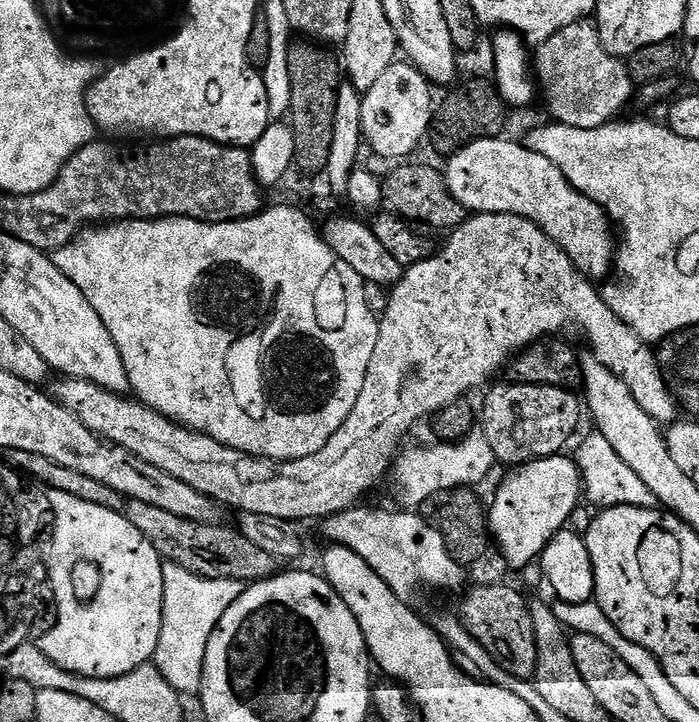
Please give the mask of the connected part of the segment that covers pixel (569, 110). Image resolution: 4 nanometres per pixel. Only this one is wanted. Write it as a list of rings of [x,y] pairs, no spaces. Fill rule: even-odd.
[[[591,19],[579,20],[574,22],[574,26],[566,26],[566,30],[558,30],[554,38],[539,45],[534,52],[534,75],[542,100],[548,103],[548,112],[552,115],[549,117],[555,123],[574,126],[578,130],[594,130],[603,124],[613,123],[619,117],[616,115],[631,102],[632,96],[634,100],[634,85],[627,63],[621,57],[610,55],[606,46],[602,46],[602,38]]]

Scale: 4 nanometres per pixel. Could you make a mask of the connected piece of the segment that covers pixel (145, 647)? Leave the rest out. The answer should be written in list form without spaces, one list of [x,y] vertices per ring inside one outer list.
[[[54,494],[54,511],[58,517],[56,541],[52,547],[52,561],[50,574],[56,583],[58,594],[58,620],[54,627],[48,629],[46,638],[42,638],[42,654],[50,658],[64,672],[73,672],[79,676],[90,678],[118,678],[122,674],[130,674],[138,666],[149,663],[156,655],[158,638],[162,634],[162,606],[164,605],[164,566],[165,561],[160,559],[158,550],[146,542],[142,530],[134,526],[124,512],[106,510],[106,506],[94,506],[94,502],[82,502],[82,498],[74,498],[74,494]]]

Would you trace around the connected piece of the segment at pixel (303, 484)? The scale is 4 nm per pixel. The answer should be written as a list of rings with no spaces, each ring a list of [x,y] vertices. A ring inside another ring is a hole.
[[[481,212],[469,215],[463,224],[451,229],[447,236],[448,241],[441,248],[439,245],[432,255],[425,258],[422,262],[407,265],[404,270],[404,276],[391,289],[390,295],[392,297],[389,298],[388,305],[384,308],[384,316],[382,312],[382,315],[379,317],[378,346],[374,346],[374,354],[370,357],[370,370],[366,374],[366,382],[362,382],[362,394],[358,394],[358,402],[354,402],[354,410],[350,410],[350,418],[346,418],[346,422],[342,422],[342,426],[330,438],[330,442],[326,442],[326,446],[322,446],[322,450],[318,450],[318,454],[307,456],[306,458],[298,458],[297,460],[279,461],[250,452],[243,452],[242,450],[234,450],[230,446],[219,444],[214,438],[205,436],[203,431],[196,432],[193,428],[186,428],[182,424],[177,424],[175,420],[169,420],[162,413],[155,412],[153,408],[148,407],[147,404],[135,398],[129,398],[127,395],[118,392],[107,392],[102,386],[92,384],[89,380],[61,379],[59,381],[61,384],[57,386],[56,392],[54,391],[55,399],[59,400],[64,407],[70,409],[96,436],[101,436],[104,440],[110,441],[111,444],[117,444],[126,450],[130,450],[130,454],[142,458],[142,462],[150,462],[150,466],[158,466],[158,470],[166,470],[166,474],[174,474],[174,478],[182,478],[182,482],[186,482],[186,486],[194,486],[194,490],[198,490],[198,494],[206,494],[212,497],[217,504],[225,509],[236,508],[235,510],[240,512],[267,514],[269,518],[282,518],[293,522],[301,522],[300,520],[323,522],[329,516],[338,515],[338,513],[346,511],[350,507],[359,505],[363,501],[360,499],[387,472],[389,475],[390,469],[394,464],[394,457],[401,451],[402,445],[405,443],[405,441],[403,442],[404,435],[423,416],[431,418],[436,413],[441,412],[446,406],[450,406],[450,402],[472,394],[468,392],[482,387],[491,376],[498,375],[503,368],[505,371],[506,365],[513,357],[523,352],[525,348],[529,348],[531,344],[535,344],[536,341],[545,339],[549,334],[581,332],[582,335],[588,336],[588,344],[592,347],[589,348],[591,355],[597,356],[612,373],[624,379],[630,394],[634,394],[634,402],[638,402],[638,406],[642,406],[642,410],[646,410],[646,414],[650,414],[652,420],[661,426],[667,426],[677,419],[678,405],[676,398],[673,396],[672,391],[668,389],[668,384],[664,381],[664,375],[660,372],[660,366],[656,363],[656,352],[649,345],[645,344],[636,331],[630,326],[626,326],[626,322],[622,322],[622,318],[618,318],[618,314],[614,314],[614,310],[610,310],[610,306],[604,301],[601,289],[593,281],[589,280],[587,276],[581,274],[574,266],[572,259],[534,222],[514,214]]]

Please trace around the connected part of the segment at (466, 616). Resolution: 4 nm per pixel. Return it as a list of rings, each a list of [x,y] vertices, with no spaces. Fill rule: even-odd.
[[[484,584],[481,588],[472,588],[469,590],[468,597],[465,598],[458,616],[464,629],[515,678],[531,681],[535,677],[538,666],[538,642],[534,638],[532,609],[529,601],[524,601],[524,596],[518,589],[507,588],[504,584]]]

